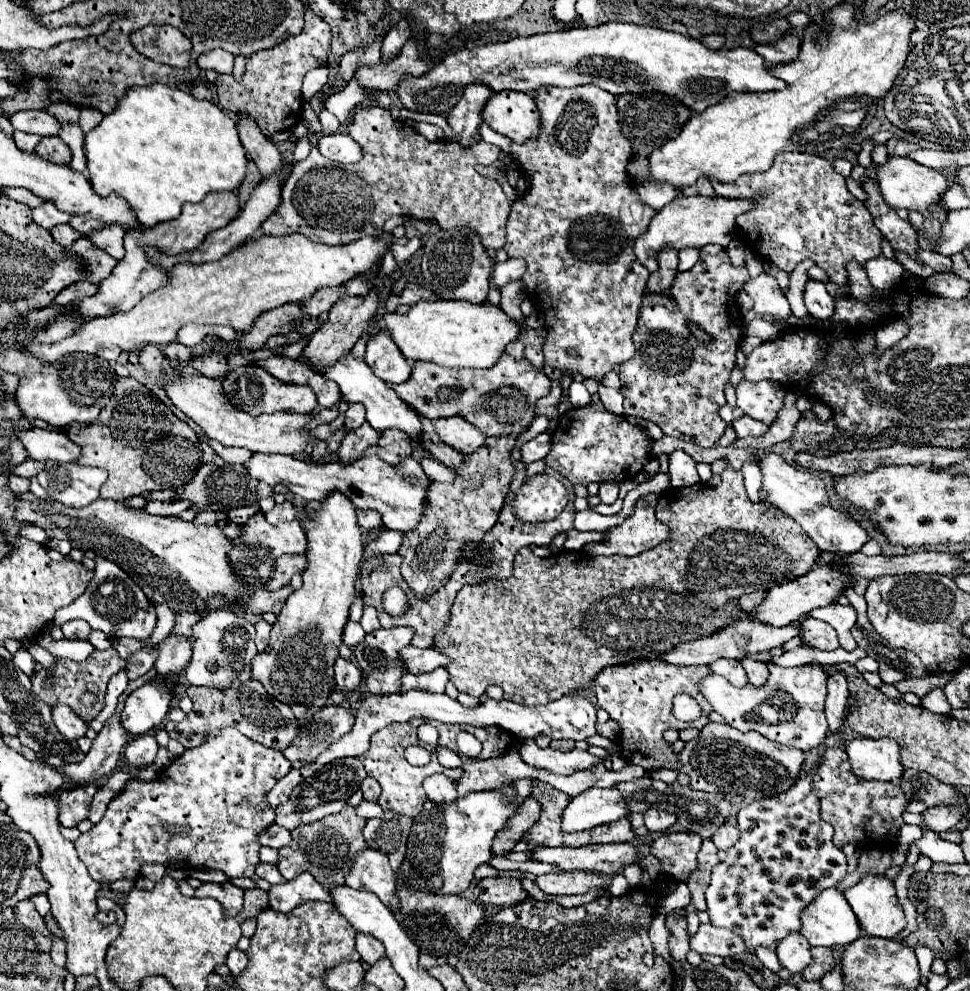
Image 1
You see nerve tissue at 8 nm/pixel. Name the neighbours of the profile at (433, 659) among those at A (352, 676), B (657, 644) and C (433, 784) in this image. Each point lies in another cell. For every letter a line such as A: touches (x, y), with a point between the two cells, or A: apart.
A: apart
B: touches (444, 654)
C: apart

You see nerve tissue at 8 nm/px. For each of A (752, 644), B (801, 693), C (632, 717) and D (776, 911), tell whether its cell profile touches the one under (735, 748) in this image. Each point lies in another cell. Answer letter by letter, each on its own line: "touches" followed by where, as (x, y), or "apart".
A: apart
B: touches (765, 736)
C: touches (680, 762)
D: touches (771, 796)

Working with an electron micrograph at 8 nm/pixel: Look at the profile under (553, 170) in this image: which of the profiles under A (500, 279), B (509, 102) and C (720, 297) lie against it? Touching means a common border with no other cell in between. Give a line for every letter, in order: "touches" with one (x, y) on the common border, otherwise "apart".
A: touches (525, 264)
B: touches (539, 123)
C: touches (634, 331)

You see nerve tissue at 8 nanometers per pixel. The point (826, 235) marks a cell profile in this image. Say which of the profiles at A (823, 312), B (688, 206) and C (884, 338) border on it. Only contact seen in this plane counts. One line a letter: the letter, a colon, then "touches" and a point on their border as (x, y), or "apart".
A: touches (828, 292)
B: touches (732, 198)
C: apart

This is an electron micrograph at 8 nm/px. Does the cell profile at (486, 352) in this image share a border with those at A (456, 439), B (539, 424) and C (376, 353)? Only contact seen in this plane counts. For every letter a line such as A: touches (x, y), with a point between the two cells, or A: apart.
A: apart
B: apart
C: touches (396, 344)

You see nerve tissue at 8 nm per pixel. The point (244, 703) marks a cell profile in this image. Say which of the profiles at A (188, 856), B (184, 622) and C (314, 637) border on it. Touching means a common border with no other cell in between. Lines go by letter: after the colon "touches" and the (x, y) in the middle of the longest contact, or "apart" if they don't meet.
A: touches (240, 732)
B: apart
C: touches (263, 686)

